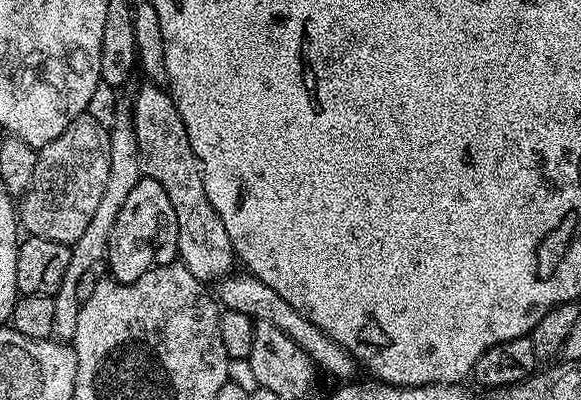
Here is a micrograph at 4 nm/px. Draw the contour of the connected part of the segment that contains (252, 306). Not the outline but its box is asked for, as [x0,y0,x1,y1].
[216,273,359,383]

